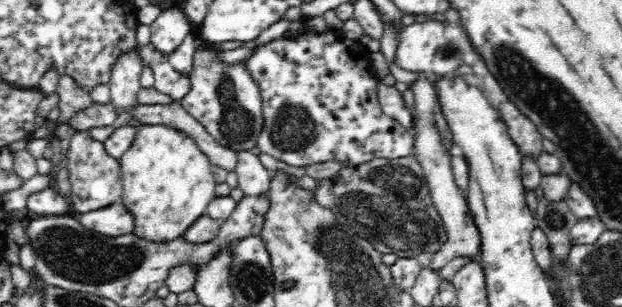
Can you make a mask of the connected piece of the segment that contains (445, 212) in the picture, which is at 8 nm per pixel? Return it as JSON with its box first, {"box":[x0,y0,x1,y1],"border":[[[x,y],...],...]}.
{"box":[409,80,480,275],"border":[[[427,80],[416,82],[412,86],[409,86],[409,88],[415,91],[416,100],[413,105],[413,111],[414,116],[416,116],[416,124],[418,124],[415,128],[416,147],[413,149],[422,152],[415,157],[419,159],[419,164],[423,167],[425,179],[427,179],[431,190],[434,208],[439,211],[439,216],[443,219],[443,225],[445,225],[445,231],[447,231],[447,242],[434,253],[432,263],[430,264],[430,268],[440,275],[441,270],[445,268],[445,265],[452,258],[460,257],[461,255],[477,258],[480,249],[480,238],[472,214],[469,213],[469,206],[463,200],[463,196],[459,194],[460,188],[457,187],[454,181],[450,155],[446,154],[437,124],[435,124],[433,114],[433,107],[435,106],[434,90]]]}

